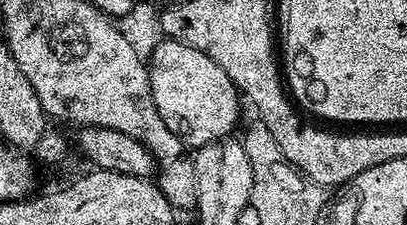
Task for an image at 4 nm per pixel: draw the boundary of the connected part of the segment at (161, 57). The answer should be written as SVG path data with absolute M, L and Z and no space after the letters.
M161 40L152 52L148 68L155 108L159 108L163 124L186 147L206 146L234 133L243 102L236 84L211 57L186 43Z

